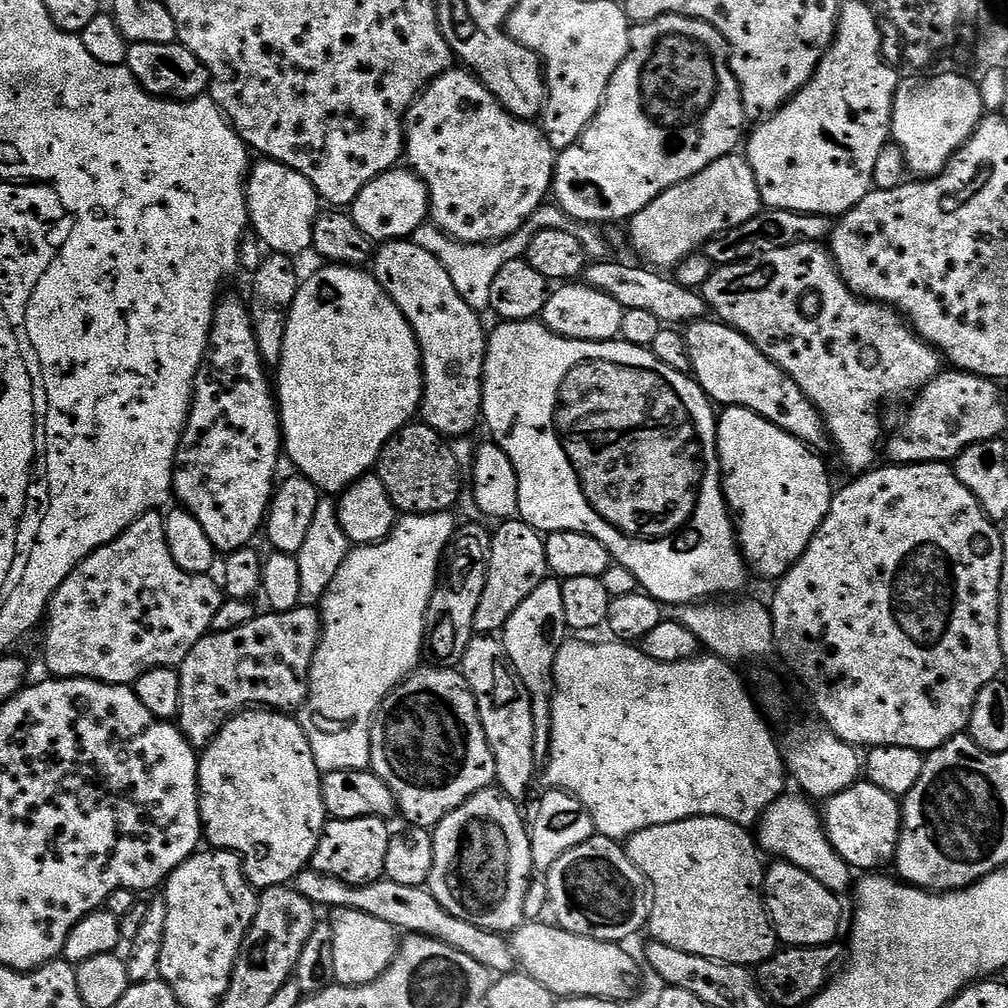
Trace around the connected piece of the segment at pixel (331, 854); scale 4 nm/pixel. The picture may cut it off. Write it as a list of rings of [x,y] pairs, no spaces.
[[[367,816],[353,820],[329,819],[312,855],[311,871],[333,876],[353,886],[373,884],[375,880],[384,876],[386,850],[393,837],[393,833],[388,832],[388,823],[389,821],[382,816]]]

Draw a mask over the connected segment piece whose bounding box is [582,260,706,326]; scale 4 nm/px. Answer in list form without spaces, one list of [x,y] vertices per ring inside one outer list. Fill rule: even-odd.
[[[604,260],[601,264],[592,262],[585,267],[582,280],[589,288],[610,294],[610,298],[614,298],[614,302],[621,304],[624,309],[646,310],[654,314],[654,318],[658,318],[664,326],[687,326],[705,319],[706,305],[699,291],[683,288],[676,279],[663,271],[636,264],[619,264],[616,260]]]

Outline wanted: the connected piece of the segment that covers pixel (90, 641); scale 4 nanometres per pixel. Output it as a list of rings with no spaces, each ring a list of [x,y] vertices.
[[[159,511],[147,512],[142,518],[138,518],[130,525],[124,533],[114,542],[94,550],[87,558],[81,562],[75,570],[68,575],[66,582],[58,586],[58,590],[52,595],[46,609],[46,623],[44,628],[44,664],[49,668],[53,677],[61,680],[97,680],[103,684],[123,684],[125,686],[135,685],[138,678],[155,668],[174,668],[179,669],[180,663],[190,654],[190,650],[198,641],[212,631],[214,614],[224,603],[226,597],[222,591],[221,585],[216,584],[211,579],[211,575],[205,574],[195,576],[178,566],[174,562],[174,554],[170,554],[170,546],[166,542],[166,526],[164,525],[165,517]]]

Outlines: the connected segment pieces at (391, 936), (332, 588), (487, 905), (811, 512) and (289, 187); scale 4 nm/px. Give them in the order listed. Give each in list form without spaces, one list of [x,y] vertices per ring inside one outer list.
[[[353,908],[335,909],[331,916],[332,945],[334,946],[333,981],[346,988],[357,988],[377,980],[392,965],[396,957],[397,929],[391,928],[380,918],[374,918]]]
[[[451,511],[401,515],[386,539],[349,551],[320,601],[322,639],[308,675],[308,700],[299,709],[298,716],[321,773],[363,772],[371,765],[372,719],[380,703],[421,663],[420,652],[422,656],[426,644],[428,604],[438,588],[436,575],[440,572],[440,559],[456,532],[456,520],[452,515]]]
[[[495,787],[474,794],[458,810],[446,814],[432,832],[434,866],[426,885],[434,899],[454,918],[485,928],[488,932],[511,934],[525,923],[524,895],[534,876],[532,867],[532,838],[526,820],[520,817],[517,801],[505,796]]]
[[[725,407],[719,413],[716,421],[716,457],[720,460],[720,479],[724,486],[724,500],[728,504],[728,510],[732,514],[734,527],[736,530],[736,542],[740,545],[740,554],[744,558],[744,563],[750,569],[753,577],[761,576],[764,580],[779,581],[798,562],[798,558],[802,558],[802,554],[810,546],[810,542],[814,538],[814,534],[822,526],[822,522],[826,518],[826,514],[832,505],[832,497],[834,495],[834,487],[832,488],[832,480],[828,477],[828,468],[815,456],[813,449],[809,445],[804,444],[798,438],[794,438],[786,430],[782,430],[778,426],[774,426],[766,418],[762,418],[758,414],[754,414],[745,408]]]
[[[260,158],[248,173],[248,219],[251,231],[260,235],[269,253],[297,258],[312,247],[314,222],[321,215],[322,201],[314,186],[298,170],[276,160]]]

